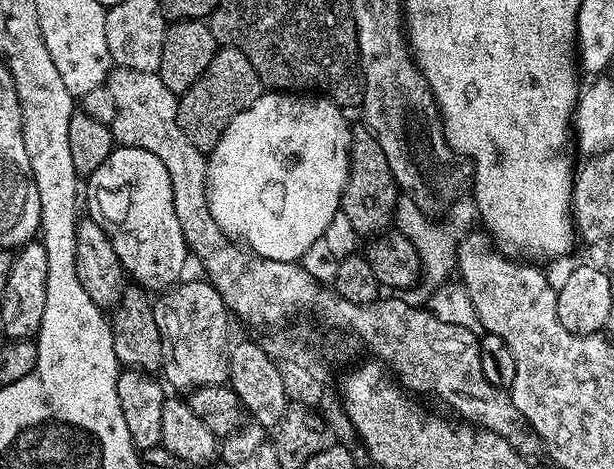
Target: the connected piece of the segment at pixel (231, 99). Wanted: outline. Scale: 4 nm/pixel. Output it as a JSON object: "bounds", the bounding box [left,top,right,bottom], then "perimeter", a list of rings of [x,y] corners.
{"bounds":[178,46,263,153],"perimeter":[[[219,46],[208,69],[204,69],[202,76],[179,98],[178,124],[184,137],[188,137],[196,149],[203,153],[210,152],[216,141],[220,141],[232,117],[251,107],[263,91],[260,77],[256,69],[252,69],[252,61],[248,61],[240,49]]]}

